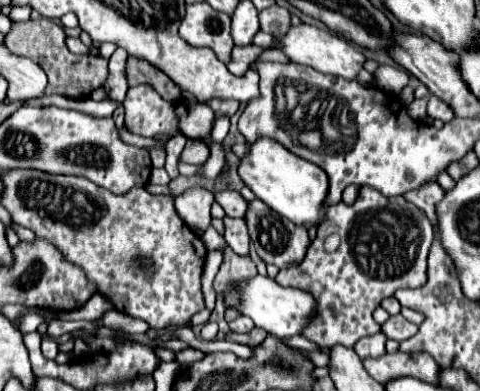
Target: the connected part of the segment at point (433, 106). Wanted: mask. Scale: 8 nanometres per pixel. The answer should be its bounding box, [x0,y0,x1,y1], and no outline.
[427,96,453,122]

